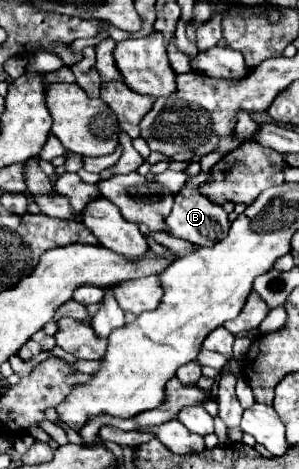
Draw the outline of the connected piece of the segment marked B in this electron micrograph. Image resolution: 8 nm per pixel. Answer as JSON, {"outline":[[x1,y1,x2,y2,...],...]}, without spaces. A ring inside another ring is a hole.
{"outline":[[175,195,173,211,165,217,165,225,173,237,185,239,197,247,213,247,217,241,225,239,229,231,229,219,223,207,203,195]]}

